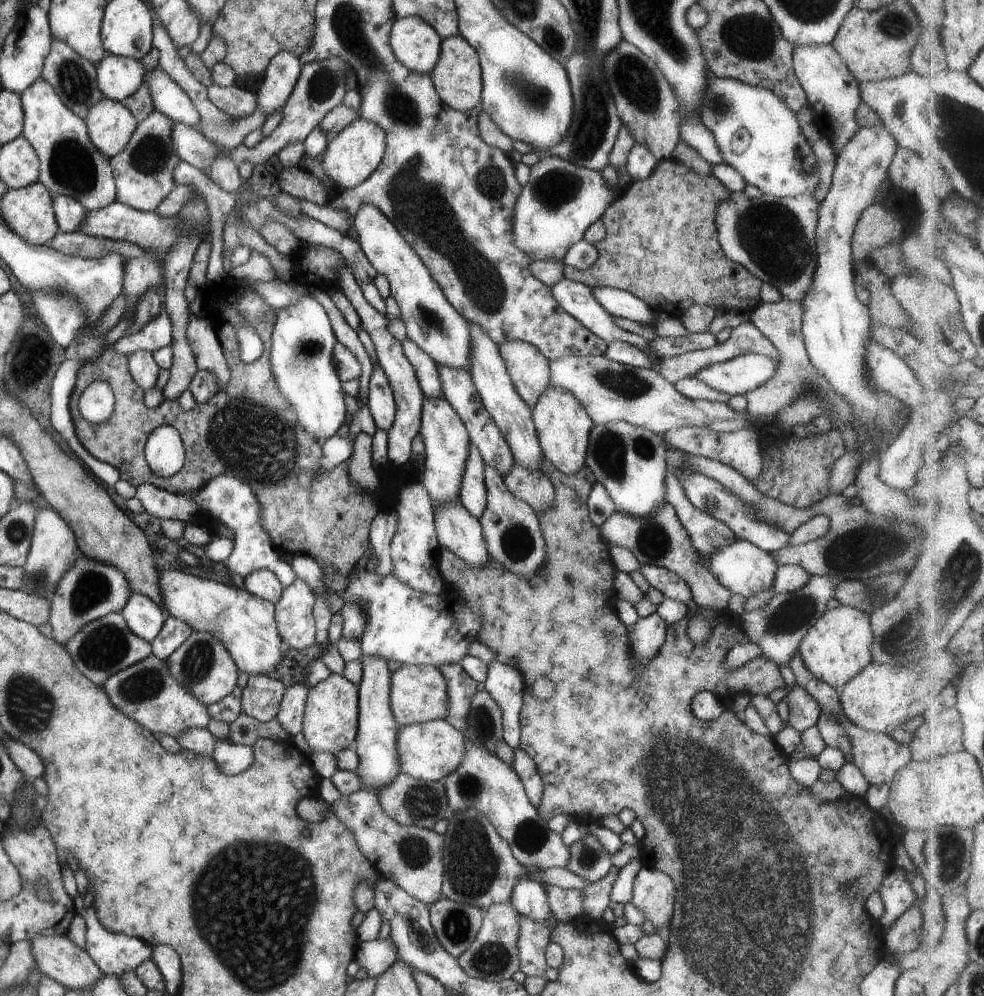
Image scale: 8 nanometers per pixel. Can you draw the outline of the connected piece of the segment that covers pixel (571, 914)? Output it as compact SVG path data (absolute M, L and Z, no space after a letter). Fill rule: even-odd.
M553 884L545 886L548 906L555 921L570 922L582 915L582 895L577 889L561 889Z

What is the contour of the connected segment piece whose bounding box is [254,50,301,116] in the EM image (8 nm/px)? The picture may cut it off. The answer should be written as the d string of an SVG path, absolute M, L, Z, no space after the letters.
M281 50L277 52L269 65L266 67L265 76L260 80L259 85L254 89L256 96L256 107L265 112L267 116L273 110L282 108L289 97L300 72L300 61L295 52Z

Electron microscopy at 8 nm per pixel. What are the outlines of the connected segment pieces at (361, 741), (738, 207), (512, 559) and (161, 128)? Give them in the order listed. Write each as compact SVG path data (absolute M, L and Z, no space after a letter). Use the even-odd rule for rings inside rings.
M363 657L362 678L358 683L358 728L353 741L353 750L358 759L355 774L359 777L360 787L377 796L389 785L399 773L396 735L398 725L395 723L390 708L390 675L385 660L378 657Z
M742 192L729 194L724 204L716 209L716 242L727 260L739 264L760 282L771 282L783 301L800 301L809 291L817 267L816 223L818 204L810 193L803 192L791 197L775 197L763 193L758 198L745 197Z
M484 468L487 503L478 519L486 543L488 558L506 572L516 576L529 576L539 572L545 560L545 542L540 530L540 515L522 499L508 492L501 476L491 468Z
M152 111L140 121L125 147L107 158L114 179L115 201L137 211L153 211L163 198L173 190L171 172L179 158L172 148L169 128L171 120Z

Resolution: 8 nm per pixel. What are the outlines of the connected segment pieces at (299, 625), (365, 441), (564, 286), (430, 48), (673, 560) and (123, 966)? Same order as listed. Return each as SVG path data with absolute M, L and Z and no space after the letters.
M299 578L282 588L282 594L274 605L274 622L285 648L301 650L315 644L314 603L309 588Z
M360 433L355 436L354 450L348 459L348 474L352 483L357 483L362 489L378 491L378 479L371 465L372 438Z
M562 278L562 280L559 280L556 284L553 284L551 287L551 293L553 296L553 299L557 302L558 307L560 307L568 316L571 316L571 318L573 318L574 320L577 320L577 323L580 323L584 328L587 328L587 330L589 330L589 332L591 332L591 334L593 334L594 336L597 336L598 338L601 338L605 343L609 344L612 341L618 341L618 342L623 342L632 346L635 346L637 349L641 350L641 352L643 353L647 353L648 357L650 358L651 362L653 362L653 360L655 360L655 358L657 358L657 361L661 358L661 357L657 357L653 354L649 354L646 350L645 350L645 345L648 343L647 341L645 341L642 337L636 336L635 334L623 331L621 328L618 328L618 325L615 324L615 322L613 321L613 317L611 315L609 315L600 305L599 302L593 297L592 294L592 289L588 288L587 286L584 286L583 284L580 284L579 282L574 282L565 278Z
M395 17L388 37L394 58L413 73L431 73L438 63L442 39L421 18Z
M667 502L651 517L633 519L620 513L612 513L598 528L598 532L601 542L604 541L607 547L617 546L627 550L633 554L634 560L639 565L652 565L666 569L683 580L688 585L691 598L699 609L717 613L727 607L732 593L722 588L706 570L704 558L701 558L691 547L685 530Z
M91 908L83 912L86 925L86 944L84 952L93 960L103 975L119 977L122 973L134 970L143 960L150 958L151 948L141 940L121 935L120 933L109 933L105 931L96 921Z

